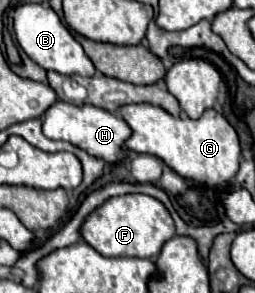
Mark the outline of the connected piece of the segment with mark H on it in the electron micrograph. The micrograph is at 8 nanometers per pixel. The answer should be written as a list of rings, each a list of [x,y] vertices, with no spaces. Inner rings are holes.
[[[57,101],[45,115],[43,115],[43,133],[49,139],[61,139],[69,141],[71,145],[87,151],[91,157],[97,157],[105,161],[107,165],[121,165],[127,159],[125,153],[125,141],[131,137],[129,125],[119,119],[117,115],[93,107],[93,105],[71,105],[65,101]]]

